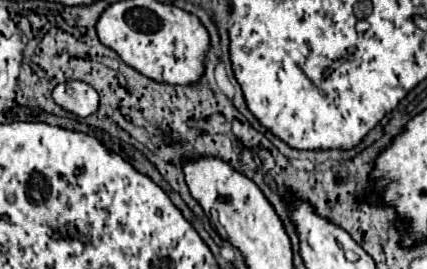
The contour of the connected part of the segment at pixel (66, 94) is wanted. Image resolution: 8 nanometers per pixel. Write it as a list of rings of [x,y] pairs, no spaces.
[[[69,80],[63,84],[57,84],[53,88],[53,100],[65,108],[67,112],[73,112],[77,116],[89,116],[99,106],[99,96],[89,84],[79,80]]]

